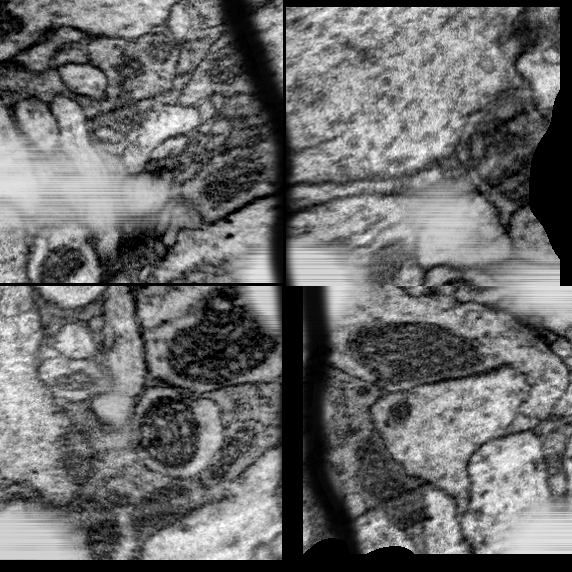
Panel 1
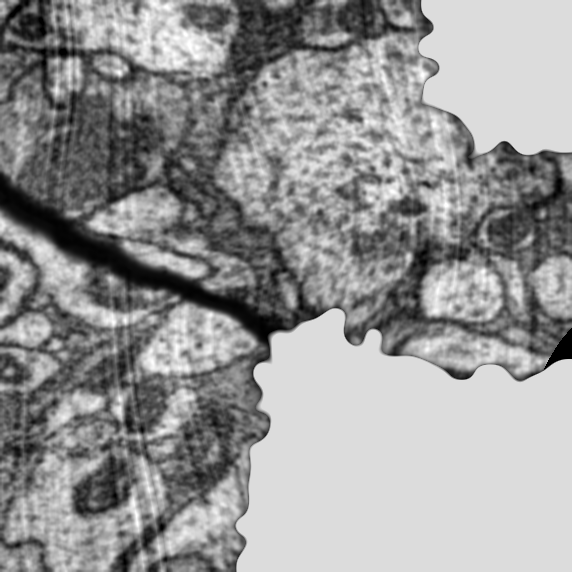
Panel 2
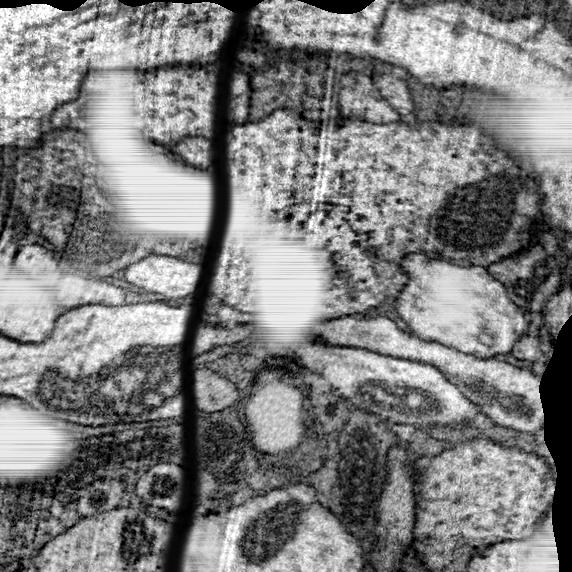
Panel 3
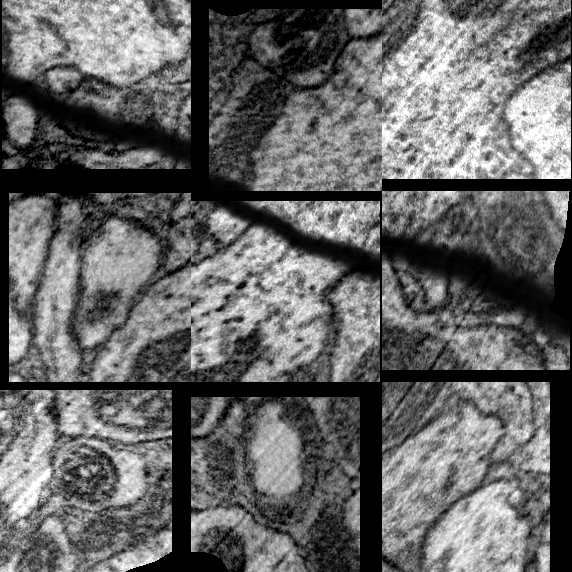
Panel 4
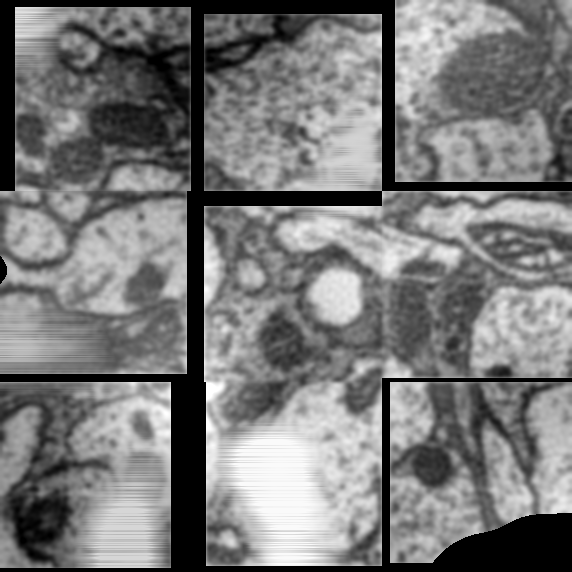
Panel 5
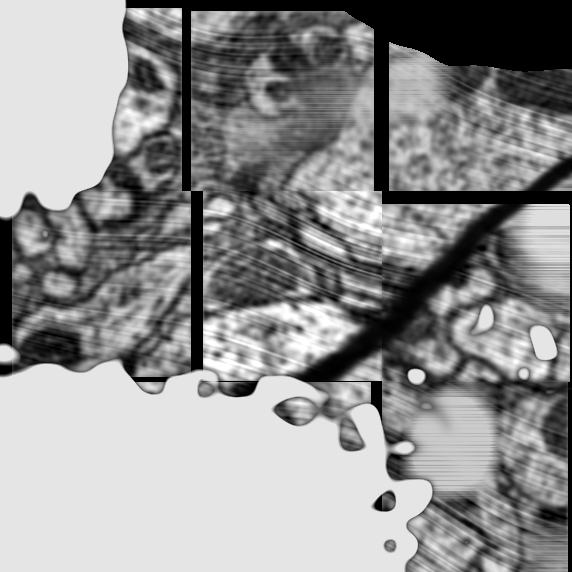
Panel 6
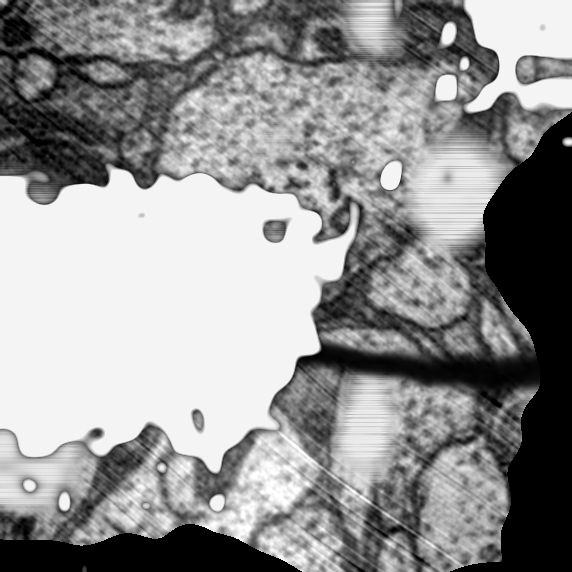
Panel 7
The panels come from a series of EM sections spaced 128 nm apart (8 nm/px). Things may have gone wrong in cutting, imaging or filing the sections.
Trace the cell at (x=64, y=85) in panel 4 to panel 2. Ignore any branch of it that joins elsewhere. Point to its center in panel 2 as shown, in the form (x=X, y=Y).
(x=104, y=64)

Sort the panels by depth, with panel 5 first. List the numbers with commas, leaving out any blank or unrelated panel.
5, 3, 7, 2, 4, 1, 6

